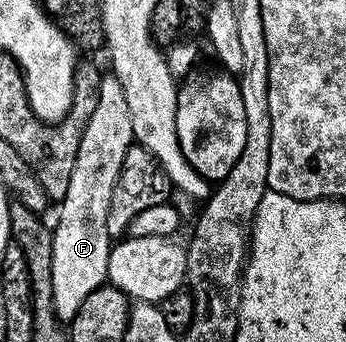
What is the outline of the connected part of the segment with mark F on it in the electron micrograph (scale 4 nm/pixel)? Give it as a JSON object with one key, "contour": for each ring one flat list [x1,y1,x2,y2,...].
{"contour":[[112,73,102,74,99,101,95,101,95,110,83,129,75,157,75,169,71,169,67,193,59,201,61,212,57,215,57,224,54,222,51,227,53,304,58,319,62,321,73,320,75,313,79,313,79,305,83,305,92,291,106,282,111,246,111,236,107,233,111,193,123,169,123,157,127,157,127,149,134,143,131,112,127,106,127,97,123,97,123,85,119,85]]}

